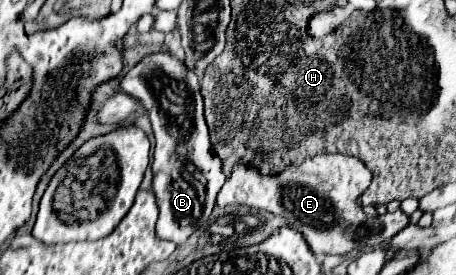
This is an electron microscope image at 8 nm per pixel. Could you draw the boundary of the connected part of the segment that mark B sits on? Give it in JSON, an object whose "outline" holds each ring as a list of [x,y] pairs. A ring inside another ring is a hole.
{"outline":[[[155,53],[147,55],[141,59],[121,81],[121,91],[133,95],[143,103],[143,107],[149,111],[151,123],[153,123],[153,133],[155,133],[155,157],[153,157],[153,191],[157,195],[159,203],[159,221],[157,221],[157,235],[161,239],[169,239],[177,245],[183,245],[199,227],[209,223],[211,211],[215,207],[217,193],[221,191],[225,183],[225,173],[221,169],[219,157],[213,155],[211,151],[211,141],[209,141],[209,129],[203,117],[203,97],[199,93],[199,79],[193,71],[187,71],[181,61],[171,57],[169,53]],[[161,103],[167,103],[175,107],[175,113],[169,113],[163,109]]]}

